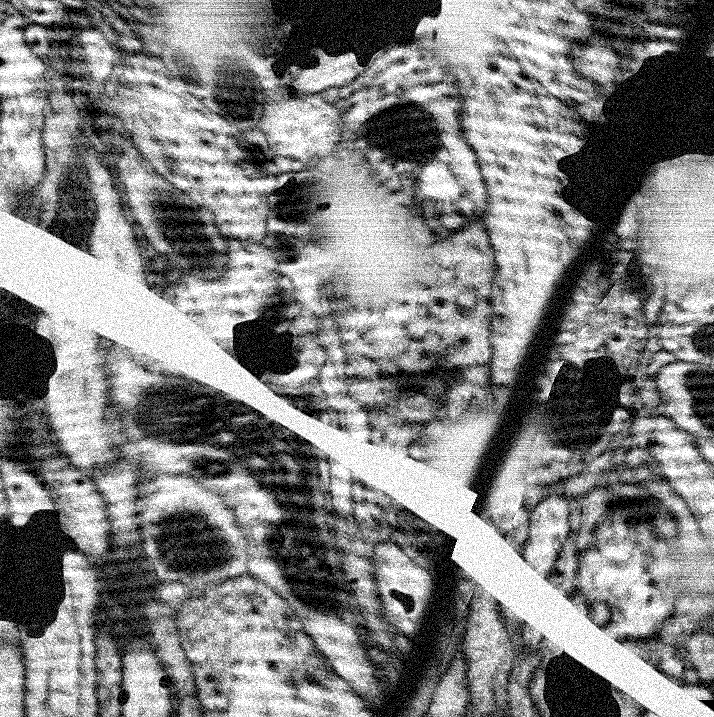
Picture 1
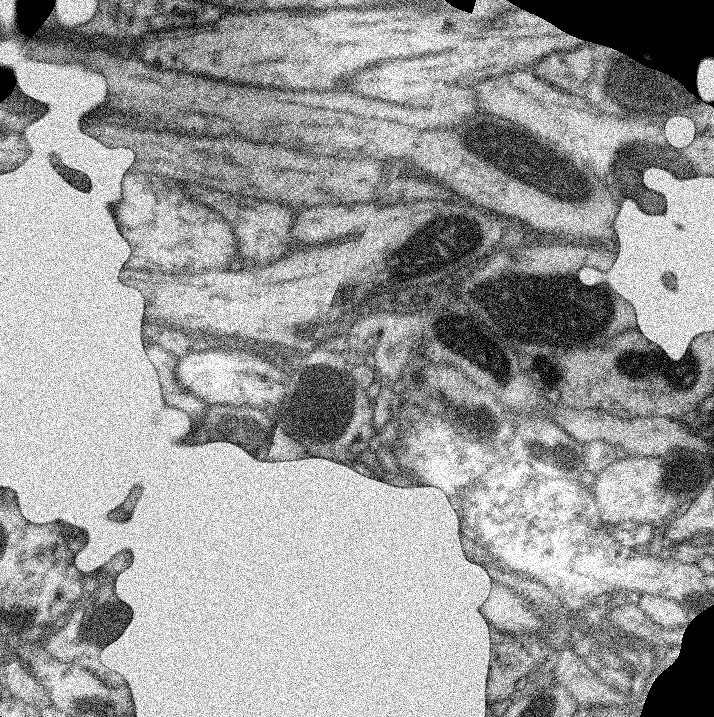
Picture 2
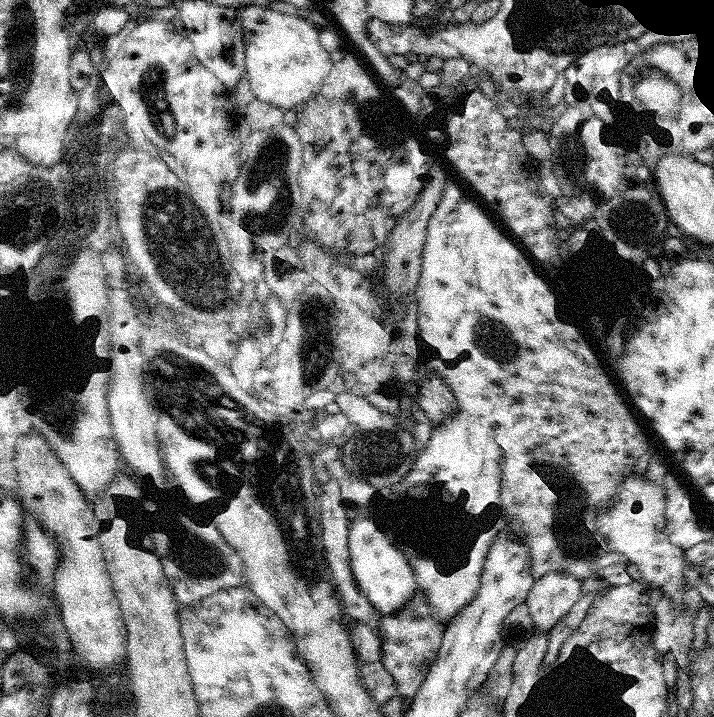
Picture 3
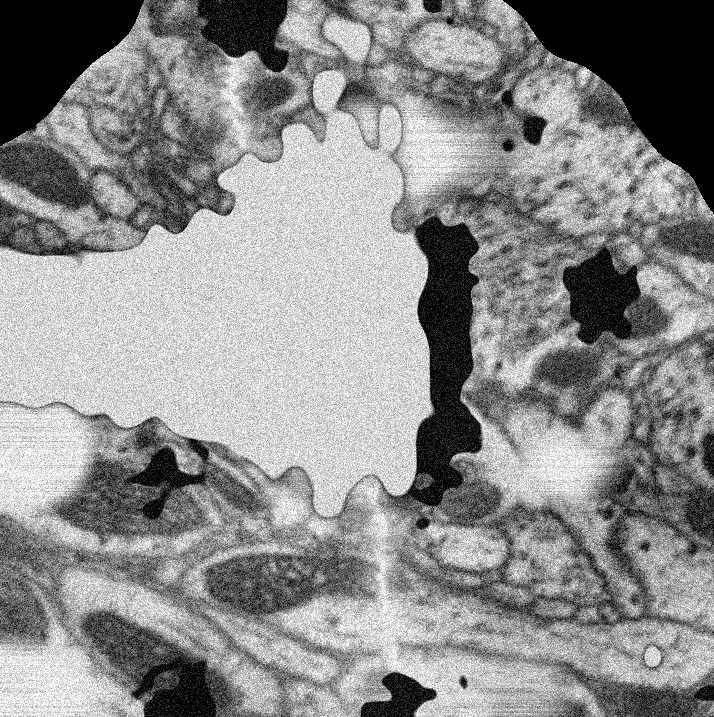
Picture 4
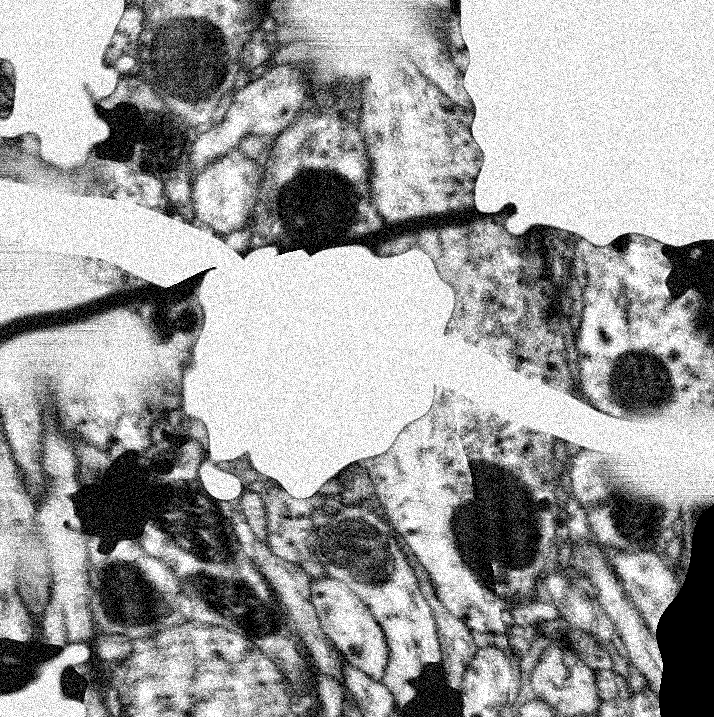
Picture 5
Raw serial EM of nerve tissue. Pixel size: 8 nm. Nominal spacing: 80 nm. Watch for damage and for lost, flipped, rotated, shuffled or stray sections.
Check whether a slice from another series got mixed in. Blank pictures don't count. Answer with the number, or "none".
none

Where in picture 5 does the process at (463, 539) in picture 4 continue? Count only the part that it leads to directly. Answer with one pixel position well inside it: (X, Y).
(347, 621)

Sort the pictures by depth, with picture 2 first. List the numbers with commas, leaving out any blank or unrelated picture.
2, 4, 3, 1, 5

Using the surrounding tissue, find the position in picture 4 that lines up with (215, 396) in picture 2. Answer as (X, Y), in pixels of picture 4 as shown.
(473, 530)

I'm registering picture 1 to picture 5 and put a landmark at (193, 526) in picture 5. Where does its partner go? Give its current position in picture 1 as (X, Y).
(275, 457)

